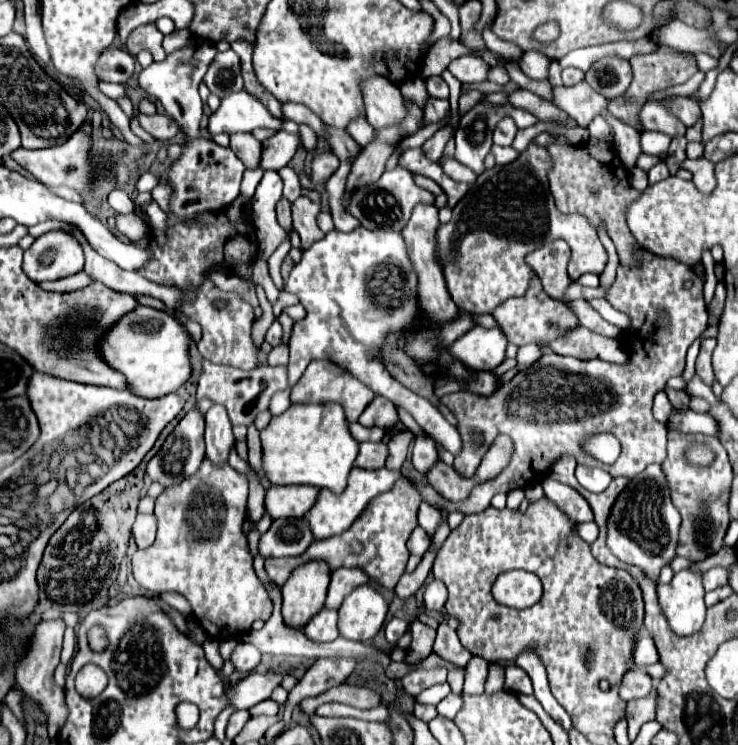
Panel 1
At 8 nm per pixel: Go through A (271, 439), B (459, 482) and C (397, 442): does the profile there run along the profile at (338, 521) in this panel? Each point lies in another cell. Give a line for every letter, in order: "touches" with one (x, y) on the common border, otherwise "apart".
A: touches (344, 488)
B: apart
C: touches (392, 468)

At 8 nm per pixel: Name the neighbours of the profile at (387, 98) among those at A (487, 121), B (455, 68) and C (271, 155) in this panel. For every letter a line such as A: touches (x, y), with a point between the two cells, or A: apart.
A: apart
B: apart
C: apart

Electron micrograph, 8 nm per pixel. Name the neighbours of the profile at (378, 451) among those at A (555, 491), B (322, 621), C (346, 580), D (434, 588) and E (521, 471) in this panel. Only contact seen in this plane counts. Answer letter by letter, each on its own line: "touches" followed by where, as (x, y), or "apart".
A: apart
B: apart
C: apart
D: apart
E: apart

